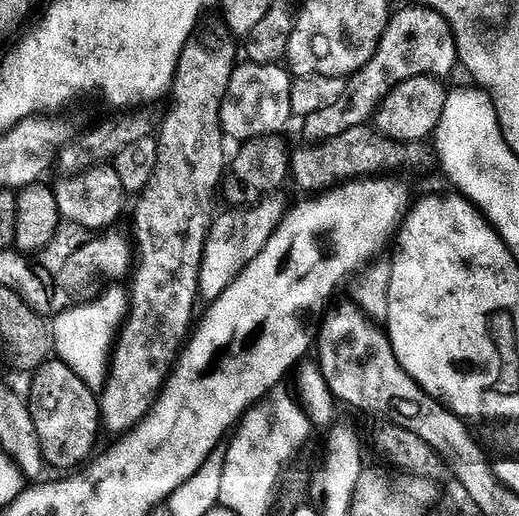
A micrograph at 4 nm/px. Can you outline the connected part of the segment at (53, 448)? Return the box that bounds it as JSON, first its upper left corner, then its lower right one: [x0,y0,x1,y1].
[34,368,101,471]

